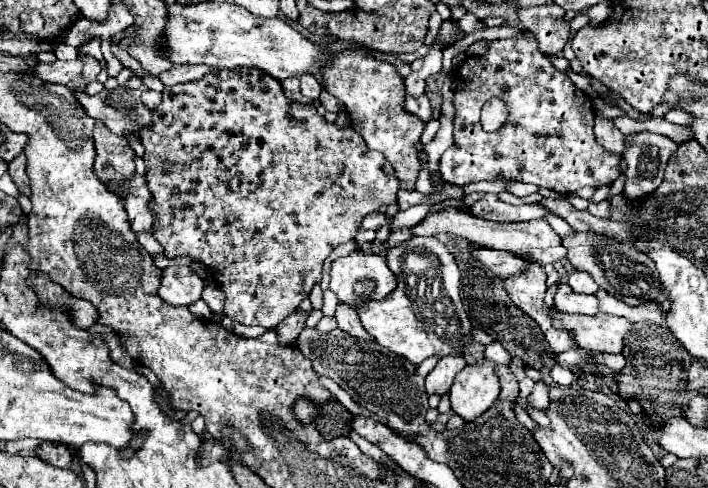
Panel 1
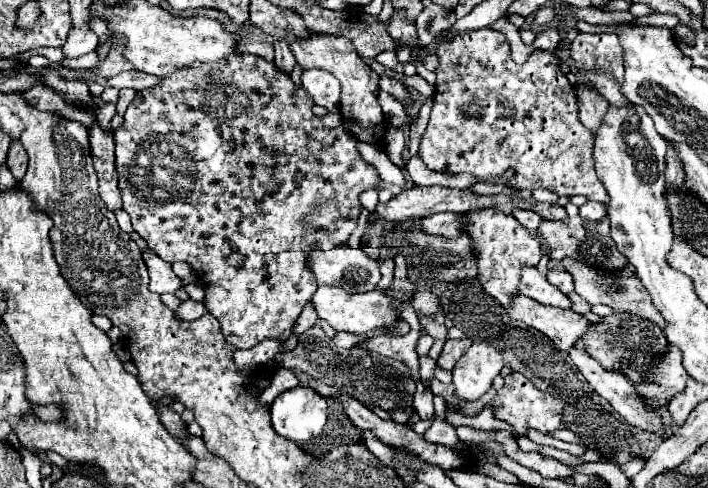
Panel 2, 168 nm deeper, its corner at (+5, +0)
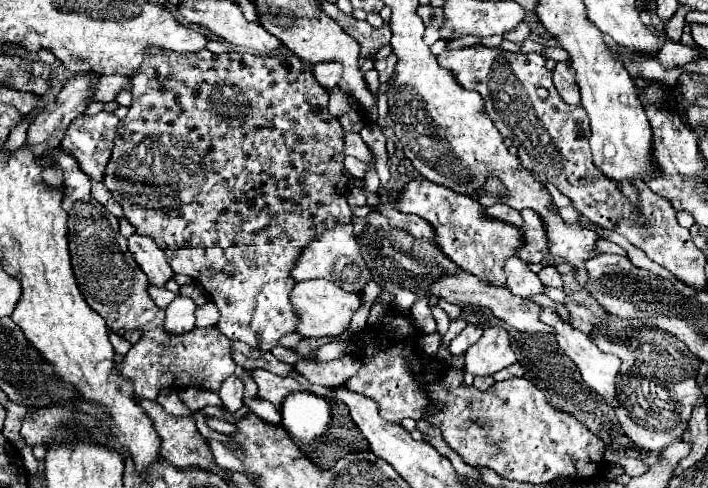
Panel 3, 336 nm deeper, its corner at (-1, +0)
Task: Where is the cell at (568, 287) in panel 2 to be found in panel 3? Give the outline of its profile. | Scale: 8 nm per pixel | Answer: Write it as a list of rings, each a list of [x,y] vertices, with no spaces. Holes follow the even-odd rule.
[[[545,265],[545,267],[537,273],[537,277],[541,279],[543,285],[551,285],[551,287],[561,287],[561,285],[563,285],[559,271],[557,271],[555,267],[551,267],[551,265]]]

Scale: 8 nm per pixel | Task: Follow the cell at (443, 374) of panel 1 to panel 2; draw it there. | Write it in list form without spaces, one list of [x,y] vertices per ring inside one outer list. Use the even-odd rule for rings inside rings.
[[[449,339],[445,341],[445,347],[437,359],[437,365],[443,369],[443,371],[451,371],[453,365],[465,355],[465,351],[471,347],[471,339],[461,339],[461,341],[455,341],[455,339]]]

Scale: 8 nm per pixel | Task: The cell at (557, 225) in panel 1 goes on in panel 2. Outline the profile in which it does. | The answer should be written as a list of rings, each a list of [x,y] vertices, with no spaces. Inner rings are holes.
[[[513,211],[513,217],[527,229],[527,231],[535,231],[539,225],[541,225],[541,221],[543,221],[543,217],[537,217],[537,213],[533,213],[533,211]]]

